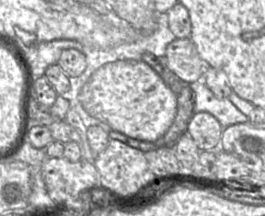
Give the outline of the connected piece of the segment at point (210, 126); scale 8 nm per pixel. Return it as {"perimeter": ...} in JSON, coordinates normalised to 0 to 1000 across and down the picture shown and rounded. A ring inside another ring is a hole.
{"perimeter":[[[785,519],[736,523],[706,620],[755,699],[811,699],[830,681],[842,593],[823,556]]]}

